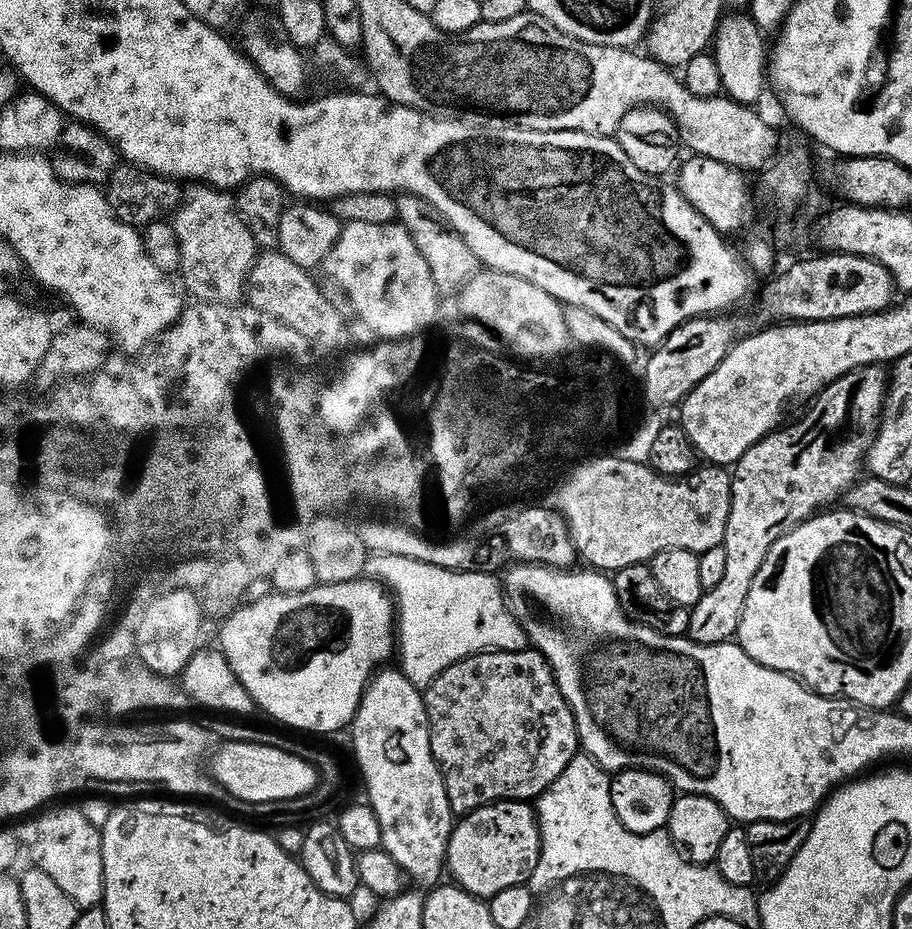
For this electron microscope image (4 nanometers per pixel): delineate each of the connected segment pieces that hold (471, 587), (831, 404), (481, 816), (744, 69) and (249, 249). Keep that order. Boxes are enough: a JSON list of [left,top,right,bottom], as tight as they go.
[[364,554,529,690],[686,364,889,644],[444,800,540,898],[710,10,766,105],[171,182,258,304]]

